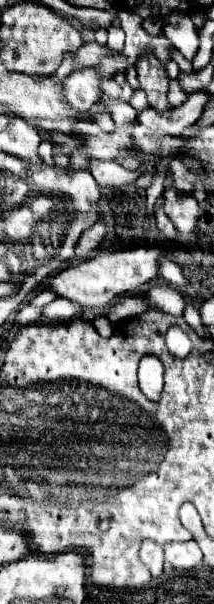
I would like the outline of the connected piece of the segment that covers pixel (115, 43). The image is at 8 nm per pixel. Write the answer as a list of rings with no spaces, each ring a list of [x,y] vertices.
[[[109,27],[107,29],[107,45],[115,51],[121,51],[125,43],[125,33],[121,27]]]

